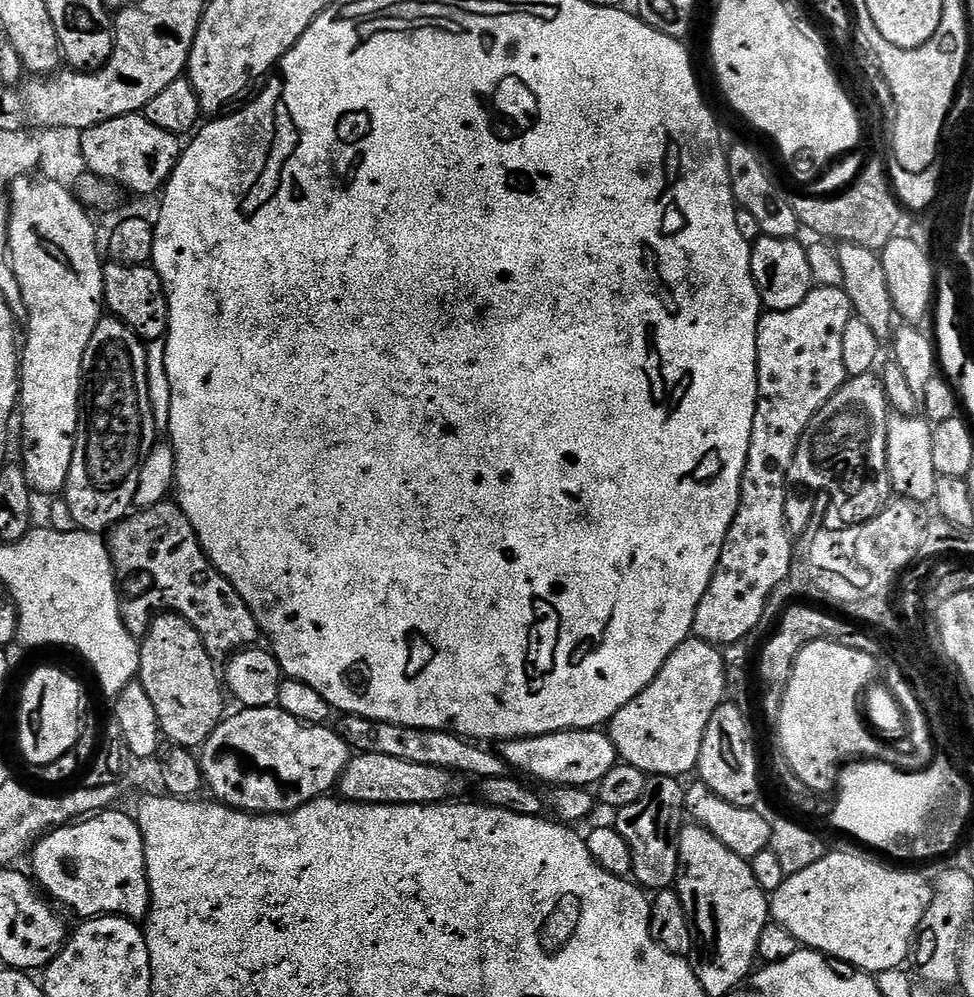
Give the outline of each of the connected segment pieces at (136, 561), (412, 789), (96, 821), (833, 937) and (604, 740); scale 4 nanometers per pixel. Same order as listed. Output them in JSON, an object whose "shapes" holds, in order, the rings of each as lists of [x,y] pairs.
{"shapes":[[[[165,502],[133,513],[133,516],[132,513],[125,515],[124,519],[106,536],[108,553],[112,556],[112,563],[124,595],[120,614],[129,632],[133,634],[147,632],[150,621],[161,612],[185,620],[200,637],[200,643],[208,651],[208,655],[213,658],[219,656],[227,658],[241,648],[255,645],[259,641],[256,639],[261,639],[262,633],[256,625],[254,614],[248,609],[242,597],[236,593],[232,583],[208,560],[208,555],[198,542],[190,522],[181,512],[180,505],[175,502]]],[[[386,754],[353,755],[340,776],[338,792],[354,804],[442,804],[456,792],[457,777],[445,768],[402,762]]],[[[118,808],[104,809],[92,817],[56,828],[45,833],[33,845],[31,856],[33,877],[39,887],[53,901],[58,900],[80,915],[81,919],[115,915],[140,922],[147,917],[150,898],[148,876],[145,874],[144,843],[141,830],[129,813],[120,812]]],[[[829,851],[821,860],[814,862],[814,866],[798,870],[798,874],[793,876],[785,876],[782,886],[771,893],[770,920],[785,928],[801,946],[821,952],[841,965],[849,964],[852,970],[864,974],[894,971],[909,959],[912,937],[916,935],[920,916],[932,901],[932,889],[930,880],[916,872],[887,868],[856,852]]],[[[595,728],[506,740],[503,741],[502,748],[505,765],[513,773],[523,774],[525,777],[533,776],[534,779],[548,784],[547,786],[562,788],[594,786],[602,778],[602,774],[606,774],[618,763],[616,747],[610,742],[607,733]]]]}

